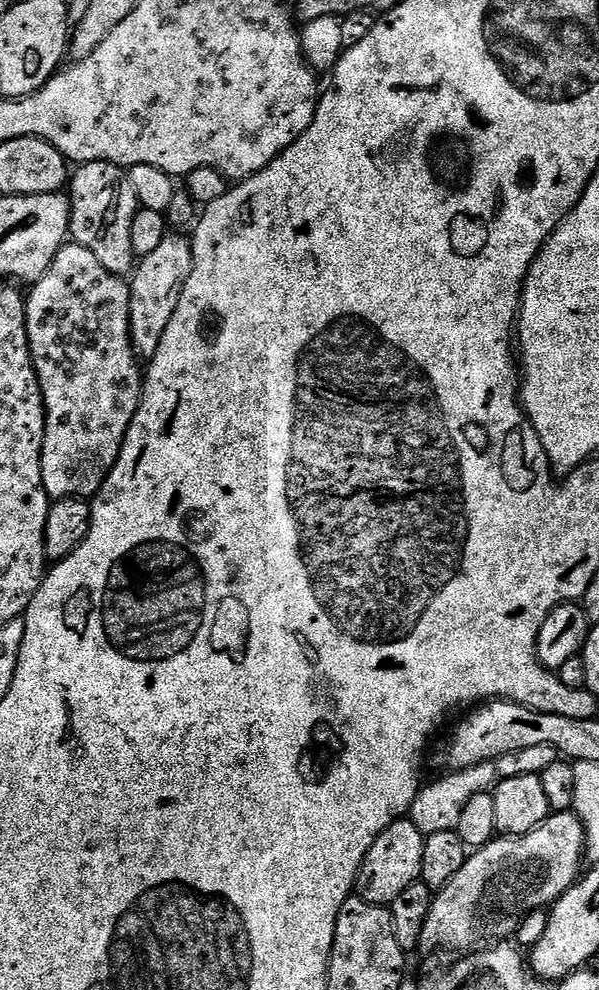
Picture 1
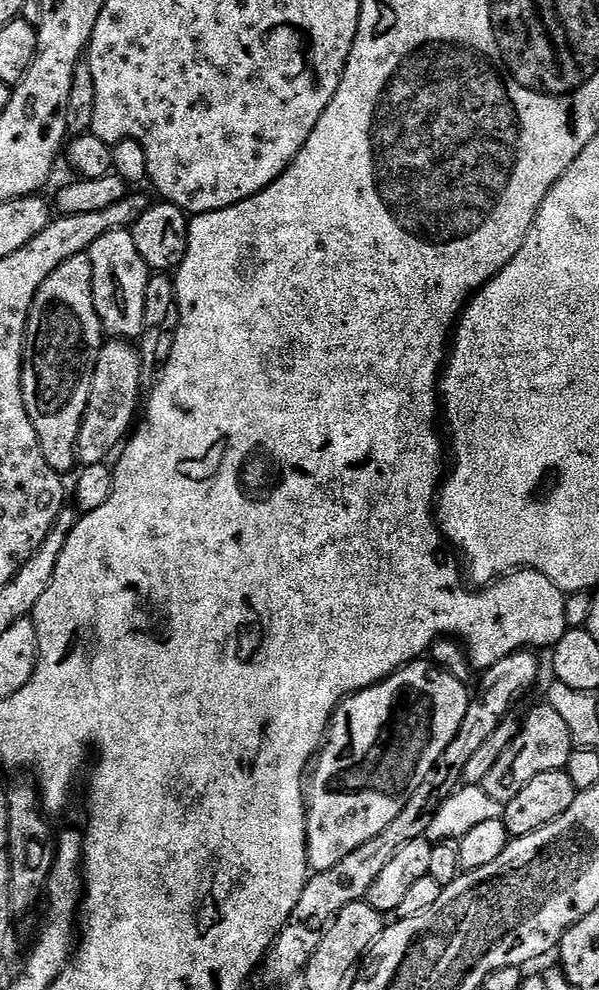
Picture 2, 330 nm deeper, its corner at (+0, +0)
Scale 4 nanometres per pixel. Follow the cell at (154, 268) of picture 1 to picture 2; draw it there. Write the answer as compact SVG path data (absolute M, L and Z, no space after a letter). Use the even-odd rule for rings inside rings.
M112 338L100 349L98 362L94 366L94 378L90 382L86 414L78 430L76 459L81 465L103 464L112 451L115 453L125 443L138 420L136 407L142 404L140 379L145 379L145 376L144 363L140 361L140 350L135 343Z

